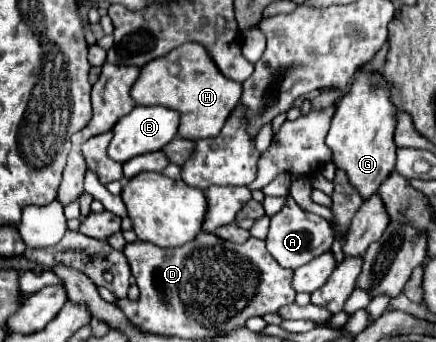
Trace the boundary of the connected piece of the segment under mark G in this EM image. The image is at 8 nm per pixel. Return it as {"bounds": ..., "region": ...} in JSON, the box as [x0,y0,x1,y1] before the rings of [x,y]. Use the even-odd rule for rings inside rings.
{"bounds":[326,69,396,199],"region":[[[358,69],[356,81],[352,83],[350,91],[340,99],[338,111],[332,119],[326,145],[334,153],[334,165],[338,169],[344,169],[350,183],[356,187],[356,191],[368,199],[372,193],[378,191],[380,183],[394,171],[396,163],[396,145],[394,145],[394,129],[396,129],[396,109],[390,101],[390,85],[384,81],[378,81],[374,89],[370,89],[370,77],[374,73],[380,75],[380,71],[368,71]]]}

